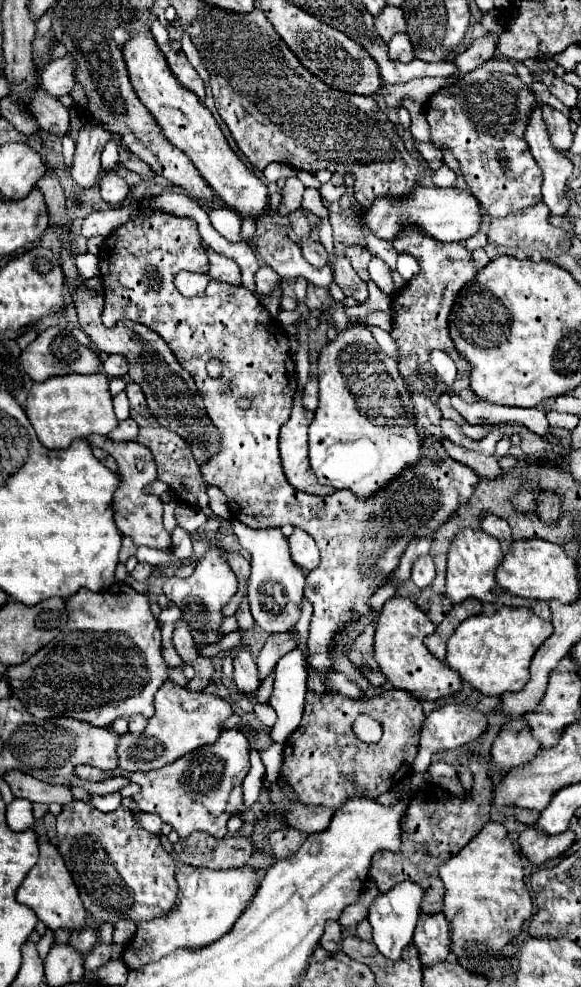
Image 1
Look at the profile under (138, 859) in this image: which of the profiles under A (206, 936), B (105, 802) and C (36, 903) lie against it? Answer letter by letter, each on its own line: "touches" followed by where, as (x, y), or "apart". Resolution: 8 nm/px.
A: touches (173, 904)
B: touches (103, 811)
C: touches (72, 879)

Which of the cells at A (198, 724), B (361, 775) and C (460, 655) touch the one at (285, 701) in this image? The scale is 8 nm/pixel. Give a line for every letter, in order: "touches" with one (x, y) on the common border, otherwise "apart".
A: apart
B: touches (301, 718)
C: apart

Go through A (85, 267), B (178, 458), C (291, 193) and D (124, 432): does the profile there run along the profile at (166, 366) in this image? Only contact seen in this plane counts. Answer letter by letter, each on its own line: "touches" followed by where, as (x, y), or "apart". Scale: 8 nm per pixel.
A: touches (78, 268)
B: touches (164, 425)
C: apart
D: apart

